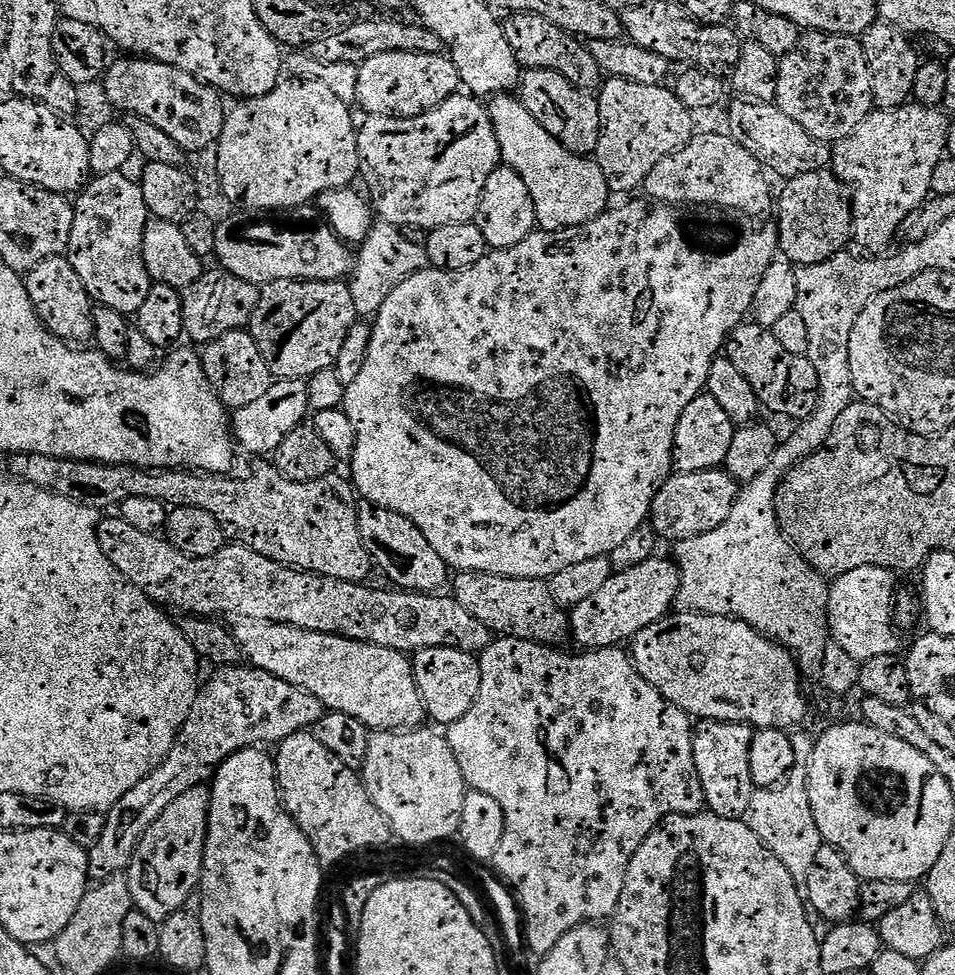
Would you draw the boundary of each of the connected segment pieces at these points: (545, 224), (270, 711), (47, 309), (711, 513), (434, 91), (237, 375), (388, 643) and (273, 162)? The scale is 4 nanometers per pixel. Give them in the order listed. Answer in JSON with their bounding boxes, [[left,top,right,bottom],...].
[[513,102,610,232],[87,666,326,881],[26,256,95,346],[650,470,737,541],[356,53,462,116],[202,330,274,410],[96,518,494,654],[214,78,360,212]]

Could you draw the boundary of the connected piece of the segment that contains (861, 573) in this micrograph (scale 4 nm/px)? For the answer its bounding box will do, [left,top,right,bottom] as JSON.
[828,566,901,662]

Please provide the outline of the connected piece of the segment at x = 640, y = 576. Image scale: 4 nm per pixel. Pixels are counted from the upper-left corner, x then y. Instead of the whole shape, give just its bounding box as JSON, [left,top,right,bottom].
[570,558,680,650]

